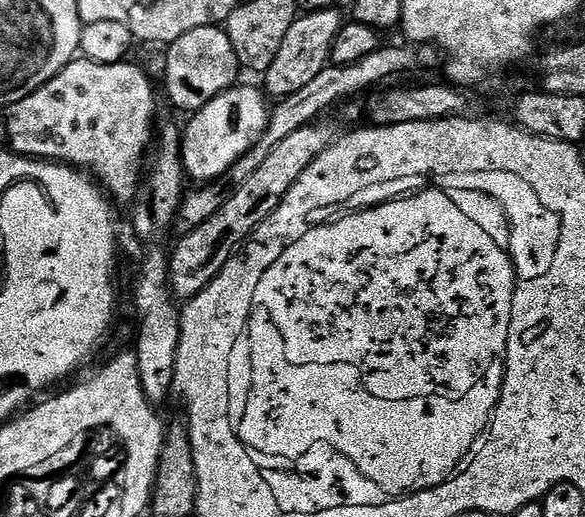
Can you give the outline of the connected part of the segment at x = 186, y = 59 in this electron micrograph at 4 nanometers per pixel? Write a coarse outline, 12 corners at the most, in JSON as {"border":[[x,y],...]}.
{"border":[[222,26],[169,43],[166,94],[202,110],[239,81]]}

